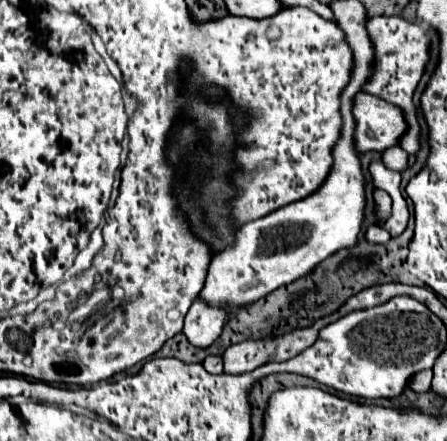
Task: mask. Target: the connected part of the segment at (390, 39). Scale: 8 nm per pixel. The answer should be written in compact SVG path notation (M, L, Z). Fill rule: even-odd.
M372 17L368 21L368 33L376 49L376 71L374 71L374 81L366 85L366 93L386 99L388 103L394 103L392 99L400 103L400 109L404 111L404 117L410 128L409 134L402 136L399 145L408 154L416 154L420 148L420 123L418 123L416 107L412 99L414 99L416 85L420 83L426 63L430 59L430 37L420 25L410 23L404 17Z

